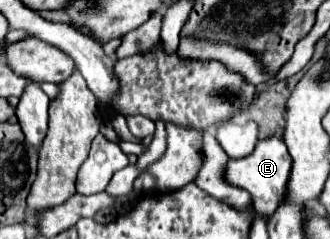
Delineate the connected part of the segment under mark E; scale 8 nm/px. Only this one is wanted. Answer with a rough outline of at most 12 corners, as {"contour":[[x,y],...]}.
{"contour":[[282,137],[230,159],[224,179],[246,189],[256,211],[284,199],[290,153]]}

